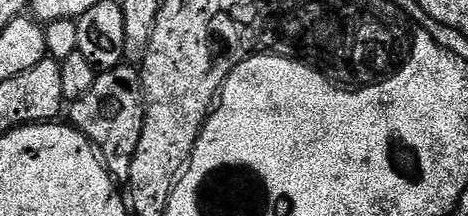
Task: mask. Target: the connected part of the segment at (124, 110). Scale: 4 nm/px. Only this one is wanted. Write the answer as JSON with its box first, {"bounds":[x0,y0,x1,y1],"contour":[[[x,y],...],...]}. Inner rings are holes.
{"bounds":[68,65,146,181],"contour":[[[123,65],[102,71],[92,89],[69,104],[68,115],[69,111],[70,126],[90,138],[112,178],[116,181],[129,180],[132,157],[136,153],[136,145],[140,145],[146,116],[146,93],[142,90],[141,70],[134,65]]]}

